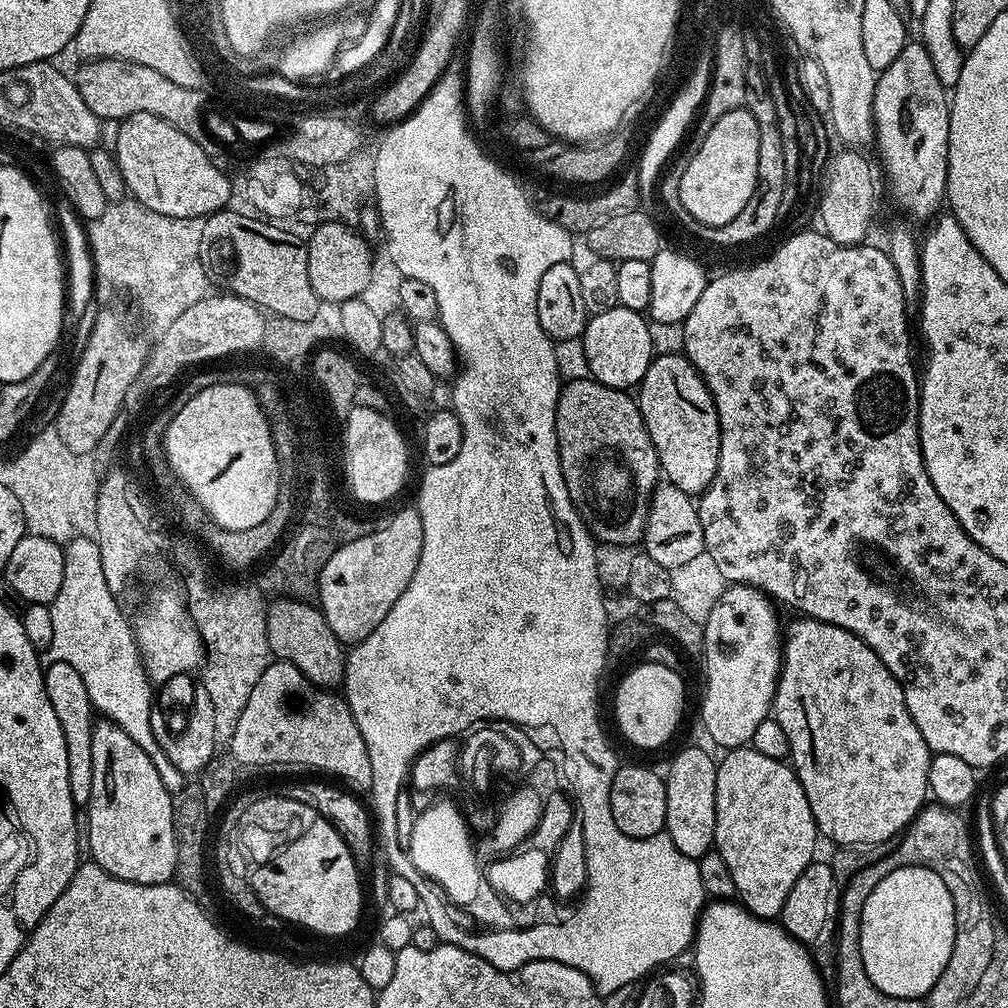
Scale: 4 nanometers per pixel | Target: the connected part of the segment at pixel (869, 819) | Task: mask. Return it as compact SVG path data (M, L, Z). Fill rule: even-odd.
M796 619L800 620L794 621L789 628L787 625L782 636L780 680L776 684L774 719L778 722L778 726L782 726L782 730L786 730L790 763L796 770L796 777L802 782L802 790L806 790L806 802L810 802L817 833L832 839L837 846L871 846L886 842L892 835L903 833L912 819L920 813L920 809L925 807L930 796L928 771L932 765L933 753L928 751L926 738L922 738L918 726L914 726L914 718L910 718L910 710L906 710L906 698L902 694L902 686L894 678L894 674L886 670L882 658L878 658L878 654L874 654L874 650L870 650L870 646L866 646L862 638L858 638L850 630L821 620Z

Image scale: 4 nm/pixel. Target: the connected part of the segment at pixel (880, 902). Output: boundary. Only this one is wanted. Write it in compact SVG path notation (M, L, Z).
M926 866L890 870L862 906L862 966L882 994L914 1000L927 997L946 969L954 946L954 905L946 882Z

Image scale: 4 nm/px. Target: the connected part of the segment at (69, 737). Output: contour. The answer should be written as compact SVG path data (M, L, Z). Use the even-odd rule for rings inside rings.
M56 662L45 667L44 685L47 698L54 709L54 714L61 723L62 734L66 741L66 756L69 763L67 771L70 778L71 798L77 807L85 807L90 798L93 785L93 762L91 761L91 739L93 737L94 709L89 702L89 692L78 670L68 662Z

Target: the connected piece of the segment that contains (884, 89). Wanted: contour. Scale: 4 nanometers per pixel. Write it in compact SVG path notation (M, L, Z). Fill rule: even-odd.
M910 40L904 45L901 54L891 63L890 67L882 73L879 73L876 82L875 96L874 96L874 106L872 107L873 120L876 123L876 135L874 137L874 142L876 147L880 152L880 158L888 178L888 184L893 190L892 194L896 198L897 202L909 212L916 220L927 221L929 218L935 217L937 215L938 209L936 207L942 204L942 201L946 196L946 189L948 186L948 162L949 162L949 110L951 108L950 98L946 87L941 84L936 76L936 71L934 69L934 62L930 58L927 50L922 43L916 40Z

